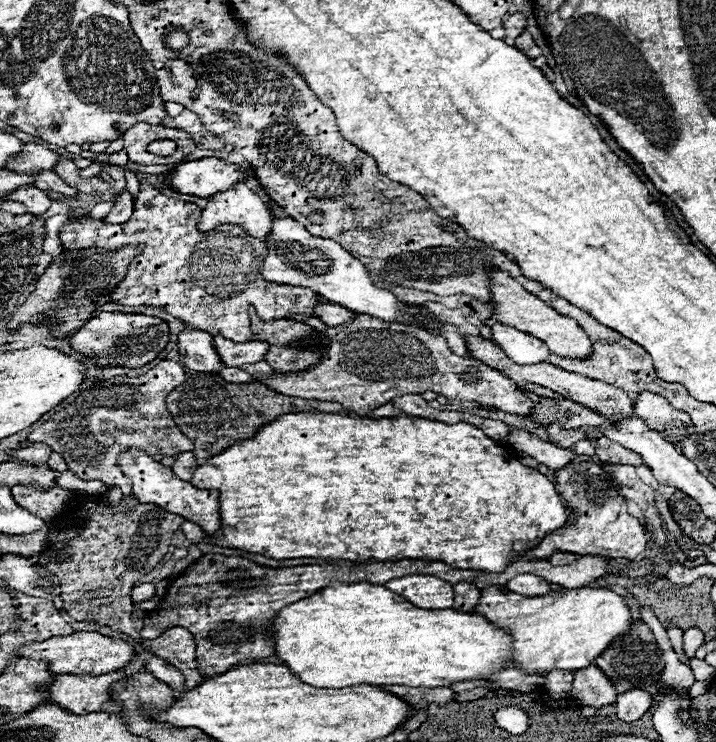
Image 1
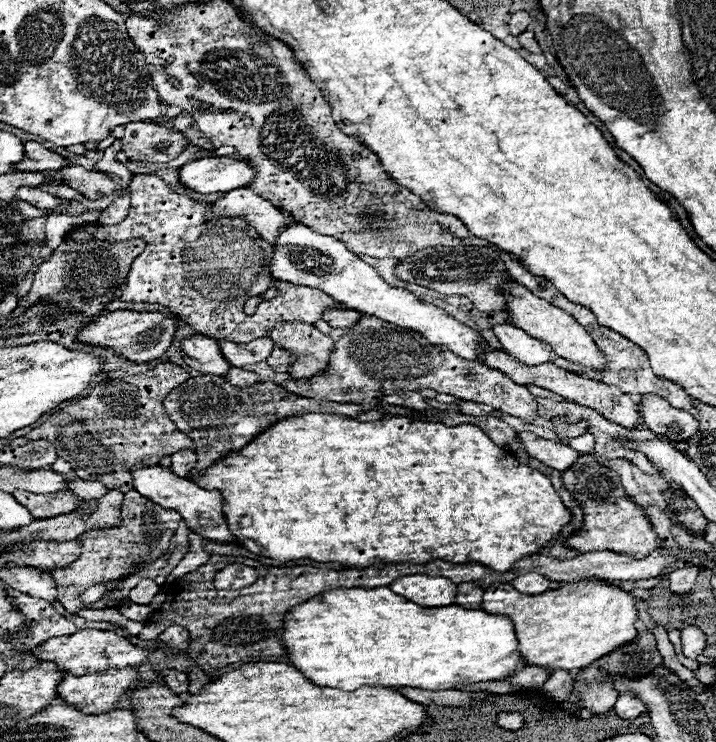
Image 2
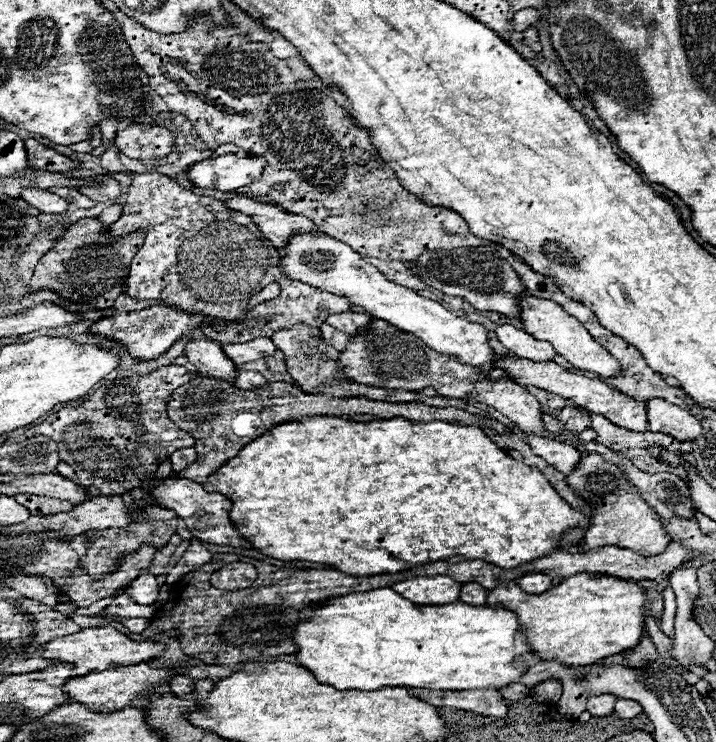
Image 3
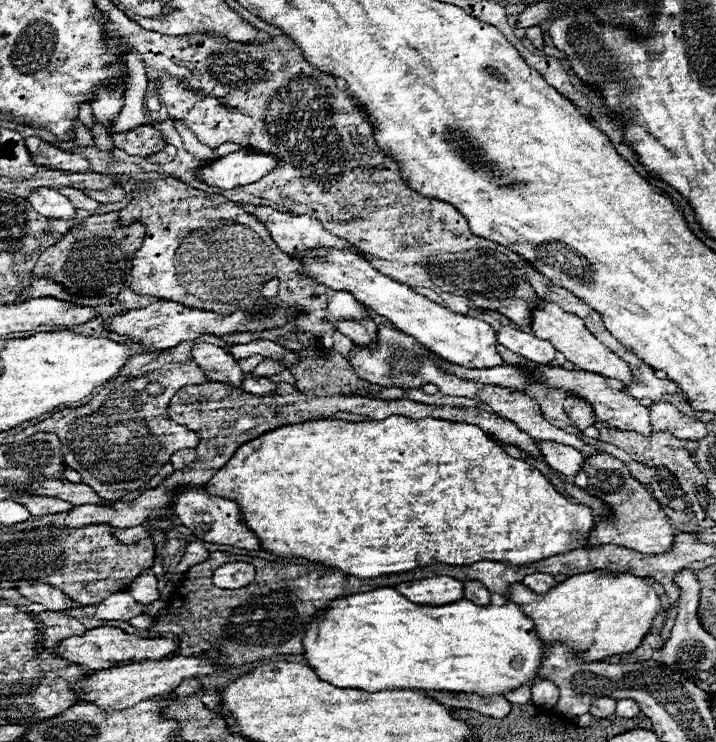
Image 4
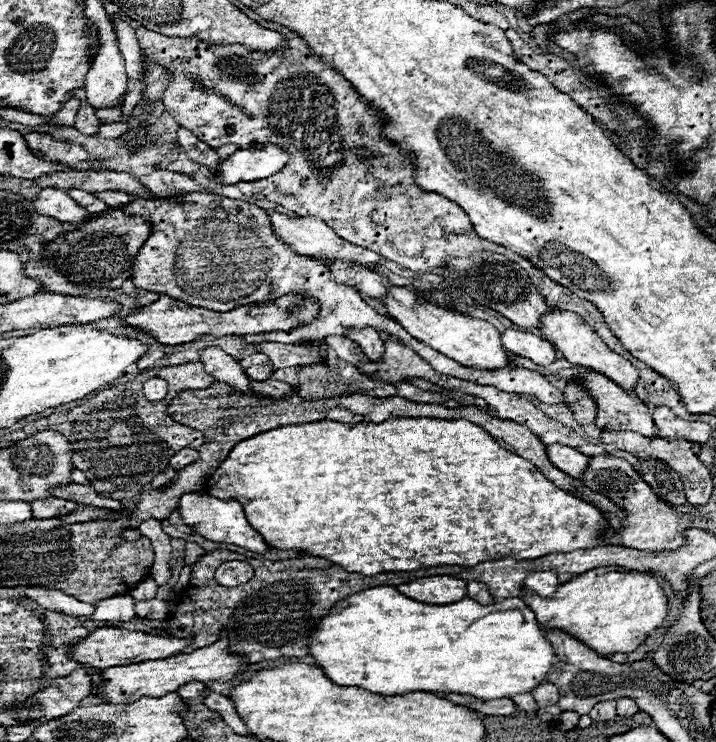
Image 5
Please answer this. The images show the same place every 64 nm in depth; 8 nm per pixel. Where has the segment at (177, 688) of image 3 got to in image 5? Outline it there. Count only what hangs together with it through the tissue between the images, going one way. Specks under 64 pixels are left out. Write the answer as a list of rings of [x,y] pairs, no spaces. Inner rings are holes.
[[[190,682],[190,684],[182,686],[182,688],[178,688],[178,694],[180,694],[180,698],[186,700],[186,698],[198,698],[198,696],[202,696],[204,690],[206,690],[206,686],[202,682]]]

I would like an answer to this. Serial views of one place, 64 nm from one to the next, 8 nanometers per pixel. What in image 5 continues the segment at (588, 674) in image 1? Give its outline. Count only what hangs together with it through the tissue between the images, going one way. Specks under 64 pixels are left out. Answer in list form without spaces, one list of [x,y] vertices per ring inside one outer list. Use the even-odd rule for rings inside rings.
[[[606,700],[606,702],[598,702],[590,714],[588,714],[594,722],[608,722],[608,720],[614,720],[618,714],[616,714],[616,700]]]

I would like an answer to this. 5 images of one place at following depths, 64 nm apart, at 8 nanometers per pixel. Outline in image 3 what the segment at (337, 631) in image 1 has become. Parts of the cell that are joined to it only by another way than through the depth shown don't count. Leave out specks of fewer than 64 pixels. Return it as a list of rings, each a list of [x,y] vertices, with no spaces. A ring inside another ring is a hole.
[[[378,588],[336,596],[316,608],[306,608],[300,616],[306,616],[294,632],[300,666],[308,668],[318,682],[330,684],[336,690],[370,692],[388,686],[428,690],[500,690],[508,684],[520,682],[528,668],[540,660],[536,652],[530,650],[516,612],[506,608],[470,606],[466,602],[420,606],[392,588]]]

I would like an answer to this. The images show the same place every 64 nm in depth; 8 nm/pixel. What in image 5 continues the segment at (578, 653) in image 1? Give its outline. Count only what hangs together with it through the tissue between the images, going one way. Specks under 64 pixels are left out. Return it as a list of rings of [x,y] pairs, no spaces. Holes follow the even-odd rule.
[[[620,568],[588,570],[570,582],[560,584],[550,600],[528,590],[522,592],[522,598],[534,610],[542,628],[564,628],[568,634],[574,634],[580,642],[588,644],[602,656],[610,656],[614,652],[634,652],[654,634],[656,628],[666,622],[668,614],[668,596],[656,582],[654,572]]]

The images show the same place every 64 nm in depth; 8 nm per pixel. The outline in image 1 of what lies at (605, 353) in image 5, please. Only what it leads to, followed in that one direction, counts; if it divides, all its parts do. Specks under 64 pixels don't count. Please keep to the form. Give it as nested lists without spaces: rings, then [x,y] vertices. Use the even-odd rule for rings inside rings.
[[[504,270],[492,272],[492,308],[494,308],[496,320],[508,326],[514,326],[522,332],[528,332],[536,336],[538,340],[546,342],[552,354],[558,354],[562,358],[578,358],[578,360],[588,360],[592,356],[592,340],[576,324],[576,320],[556,312],[546,302],[542,302],[538,296],[532,296],[528,290],[524,290],[524,286],[520,286]]]

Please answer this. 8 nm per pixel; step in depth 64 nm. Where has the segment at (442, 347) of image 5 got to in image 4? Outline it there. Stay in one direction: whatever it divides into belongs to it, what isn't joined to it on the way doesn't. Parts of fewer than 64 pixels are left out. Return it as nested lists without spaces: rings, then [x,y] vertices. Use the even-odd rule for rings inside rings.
[[[320,248],[320,252],[300,254],[300,260],[304,260],[304,272],[308,272],[308,276],[314,276],[330,288],[344,288],[352,292],[364,306],[378,316],[384,316],[400,332],[410,334],[440,358],[466,368],[496,368],[504,364],[496,350],[496,330],[488,322],[450,312],[426,296],[416,294],[410,286],[384,276],[370,262],[360,260],[354,252],[328,252],[328,248]]]

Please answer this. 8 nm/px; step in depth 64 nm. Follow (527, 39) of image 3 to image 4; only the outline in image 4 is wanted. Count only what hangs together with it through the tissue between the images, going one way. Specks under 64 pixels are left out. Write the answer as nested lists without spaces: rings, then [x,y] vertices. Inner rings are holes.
[[[532,26],[526,30],[526,38],[534,44],[534,48],[542,50],[544,48],[544,40],[542,40],[542,28],[540,26]]]

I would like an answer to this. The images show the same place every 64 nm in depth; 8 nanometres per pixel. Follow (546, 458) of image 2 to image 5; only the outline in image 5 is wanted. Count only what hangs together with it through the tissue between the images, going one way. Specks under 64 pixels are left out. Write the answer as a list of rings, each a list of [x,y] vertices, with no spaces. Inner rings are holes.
[[[550,444],[548,456],[556,468],[560,468],[572,478],[578,478],[588,468],[588,460],[590,460],[588,456],[576,452],[574,448],[564,448],[562,444]]]

